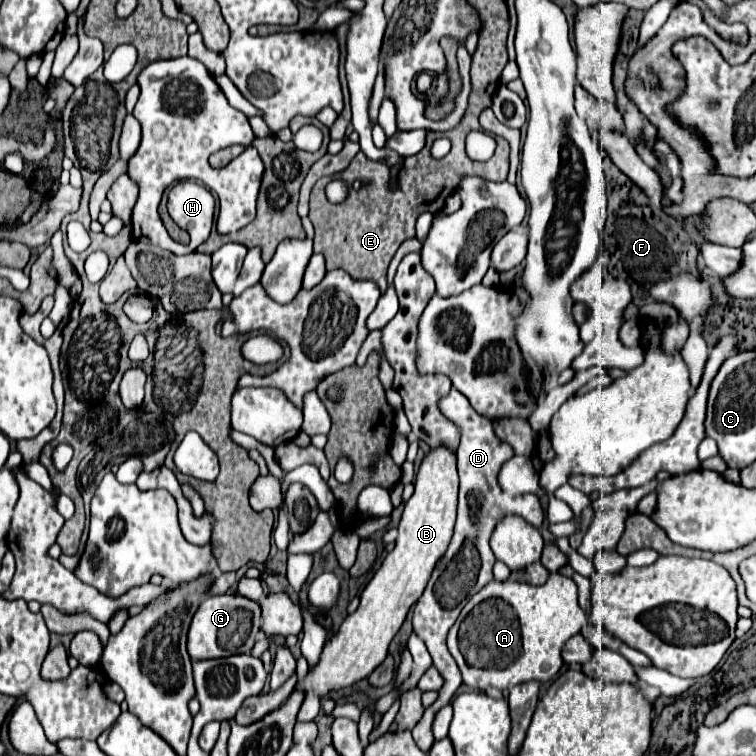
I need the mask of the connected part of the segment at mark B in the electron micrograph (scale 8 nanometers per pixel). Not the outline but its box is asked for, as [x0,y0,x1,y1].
[304,447,458,697]

